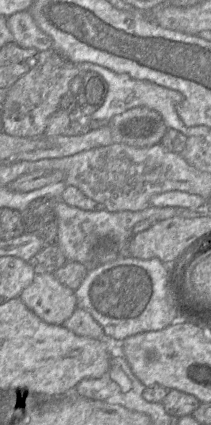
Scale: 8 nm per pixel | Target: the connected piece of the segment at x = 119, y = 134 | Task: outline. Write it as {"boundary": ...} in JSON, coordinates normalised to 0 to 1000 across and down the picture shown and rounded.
{"boundary":[[[640,252],[507,287],[536,336],[711,346],[763,334],[796,299],[763,271],[697,252]]]}

